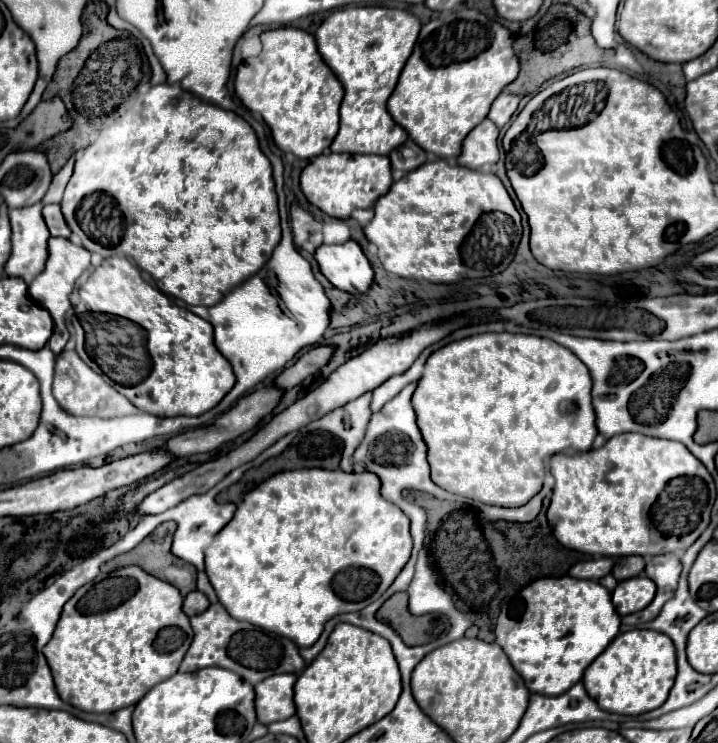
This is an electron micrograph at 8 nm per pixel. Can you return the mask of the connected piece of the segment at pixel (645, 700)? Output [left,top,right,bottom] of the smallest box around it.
[584,629,676,715]

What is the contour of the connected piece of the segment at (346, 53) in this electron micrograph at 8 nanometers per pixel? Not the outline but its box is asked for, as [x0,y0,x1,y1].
[316,5,422,155]

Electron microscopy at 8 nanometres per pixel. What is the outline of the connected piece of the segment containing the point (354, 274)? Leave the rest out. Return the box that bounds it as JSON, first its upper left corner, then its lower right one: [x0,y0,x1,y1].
[314,239,374,293]

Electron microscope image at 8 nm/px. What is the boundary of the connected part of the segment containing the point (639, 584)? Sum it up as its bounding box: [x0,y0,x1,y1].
[612,575,656,615]

